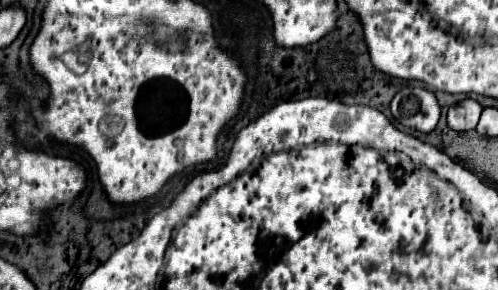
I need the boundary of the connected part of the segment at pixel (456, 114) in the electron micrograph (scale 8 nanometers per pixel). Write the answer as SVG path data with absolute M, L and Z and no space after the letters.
M464 98L462 102L450 106L450 110L448 110L448 126L452 130L456 130L456 132L472 130L478 124L480 112L482 112L482 106L476 100Z

